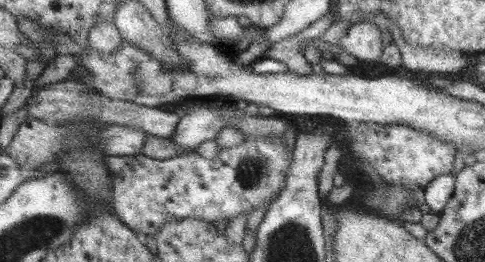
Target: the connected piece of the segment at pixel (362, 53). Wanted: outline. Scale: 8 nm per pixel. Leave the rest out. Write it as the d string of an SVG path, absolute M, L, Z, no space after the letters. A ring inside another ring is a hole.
M354 23L344 34L339 45L360 60L378 61L383 48L382 32L374 23Z

